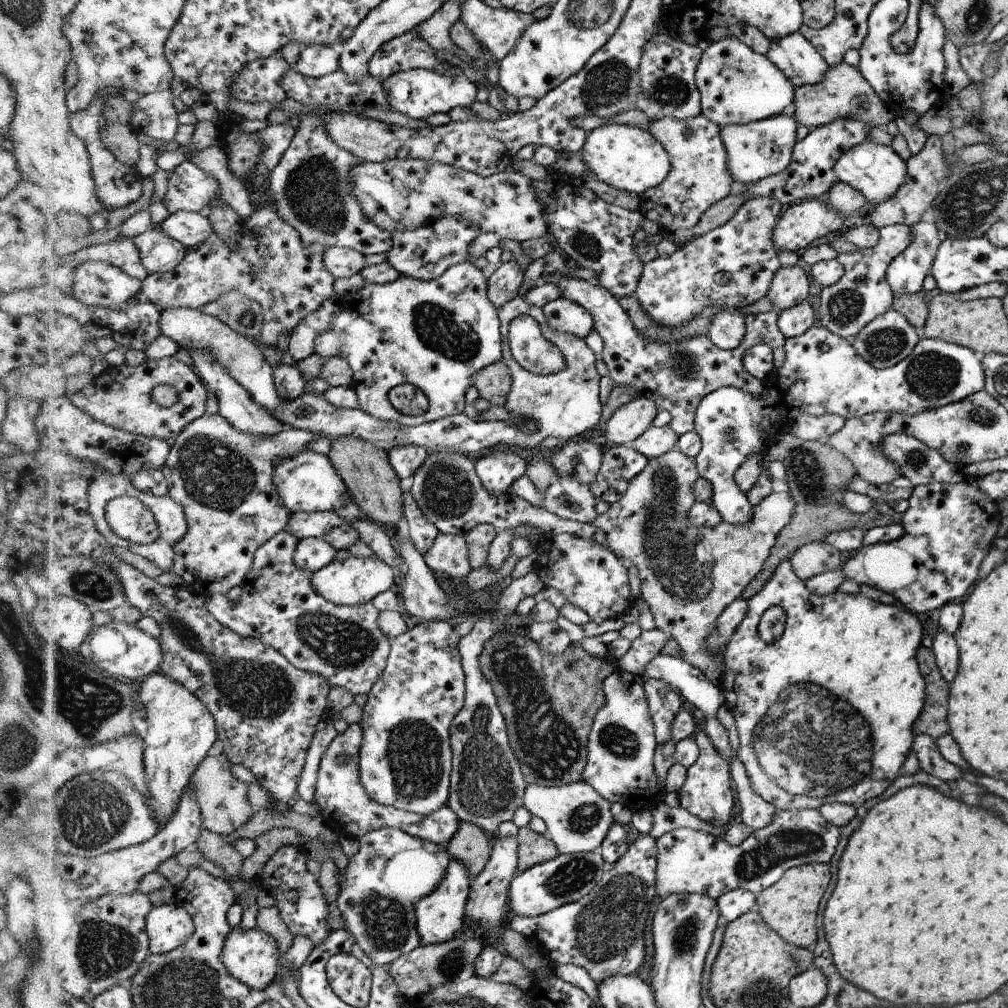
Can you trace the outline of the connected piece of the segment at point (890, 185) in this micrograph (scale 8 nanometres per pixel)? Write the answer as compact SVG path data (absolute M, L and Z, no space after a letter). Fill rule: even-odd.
M872 141L853 146L847 150L836 162L837 177L843 183L848 183L865 196L868 207L889 201L905 184L906 163L892 148L886 145L874 144Z

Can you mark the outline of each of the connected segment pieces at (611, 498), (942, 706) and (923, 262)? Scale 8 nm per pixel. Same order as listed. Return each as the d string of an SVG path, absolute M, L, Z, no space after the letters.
M609 445L604 449L604 461L591 485L598 501L608 504L618 502L626 492L629 482L649 463L649 460L632 446Z
M921 646L917 662L926 679L926 707L917 718L913 729L918 734L924 733L937 739L949 733L947 706L950 684L940 674L932 648Z
M920 221L912 227L913 241L889 265L886 278L893 296L923 292L924 278L932 274L932 266L941 246L942 232L936 222Z

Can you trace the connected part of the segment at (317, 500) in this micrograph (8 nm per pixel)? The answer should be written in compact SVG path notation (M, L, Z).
M310 448L277 462L276 484L284 504L293 513L337 511L345 506L349 498L349 489L329 457Z

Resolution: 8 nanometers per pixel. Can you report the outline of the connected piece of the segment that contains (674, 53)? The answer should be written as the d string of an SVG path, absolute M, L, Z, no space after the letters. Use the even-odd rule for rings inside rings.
M656 33L644 47L643 55L641 56L641 61L639 64L639 77L641 78L641 91L637 96L637 108L642 110L642 112L646 113L646 116L650 120L652 119L659 119L662 117L674 117L680 120L689 119L697 117L701 114L701 93L698 90L697 83L696 83L696 72L697 66L701 62L701 49L697 46L687 45L686 43L680 42L678 39L673 39L670 34L660 34Z

